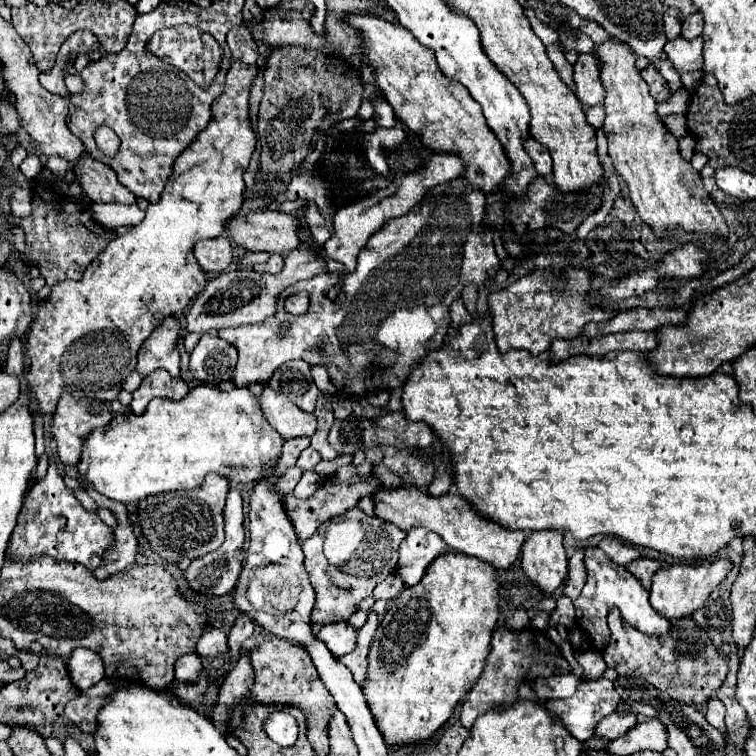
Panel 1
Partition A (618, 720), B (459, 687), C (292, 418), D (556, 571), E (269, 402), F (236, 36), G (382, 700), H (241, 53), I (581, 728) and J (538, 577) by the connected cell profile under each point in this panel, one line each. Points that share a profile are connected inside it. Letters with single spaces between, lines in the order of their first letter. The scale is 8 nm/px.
A
B G
C E
D J
F H
I

